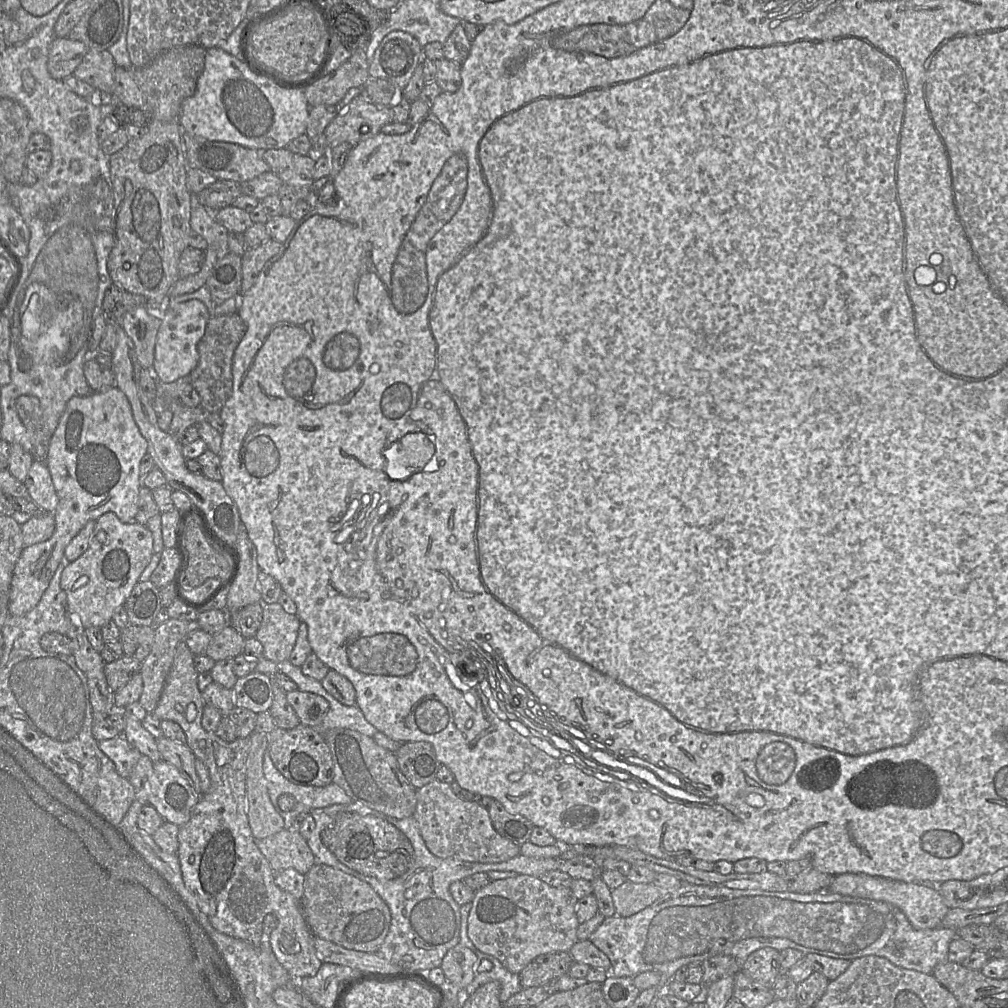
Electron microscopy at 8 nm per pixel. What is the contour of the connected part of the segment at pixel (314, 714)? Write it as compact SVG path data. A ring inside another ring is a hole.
M300 690L286 692L286 699L297 714L303 725L320 726L328 709L329 703L322 696Z

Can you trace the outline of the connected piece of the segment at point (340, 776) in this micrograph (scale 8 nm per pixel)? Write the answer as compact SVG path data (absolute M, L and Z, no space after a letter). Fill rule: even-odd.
M336 728L325 731L323 738L330 748L333 760L333 783L338 785L353 800L396 819L411 817L416 809L417 789L401 773L394 753L377 745L372 737L355 730Z

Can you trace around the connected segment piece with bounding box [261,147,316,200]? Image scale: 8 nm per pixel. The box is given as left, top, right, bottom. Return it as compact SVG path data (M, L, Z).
M287 147L266 150L261 154L270 171L284 184L293 187L298 199L305 200L314 182L315 154L299 155Z

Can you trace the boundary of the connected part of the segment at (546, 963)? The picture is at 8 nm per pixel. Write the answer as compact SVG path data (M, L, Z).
M551 952L536 957L520 973L523 988L542 986L552 978L568 973L574 960L569 952Z

